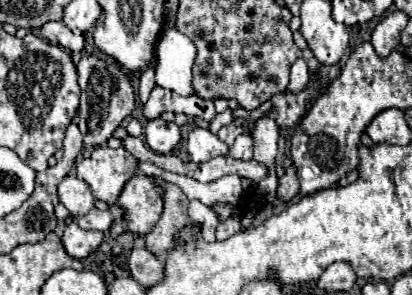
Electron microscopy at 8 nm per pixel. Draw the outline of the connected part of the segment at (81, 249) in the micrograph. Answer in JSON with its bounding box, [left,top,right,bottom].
[62,223,102,259]

